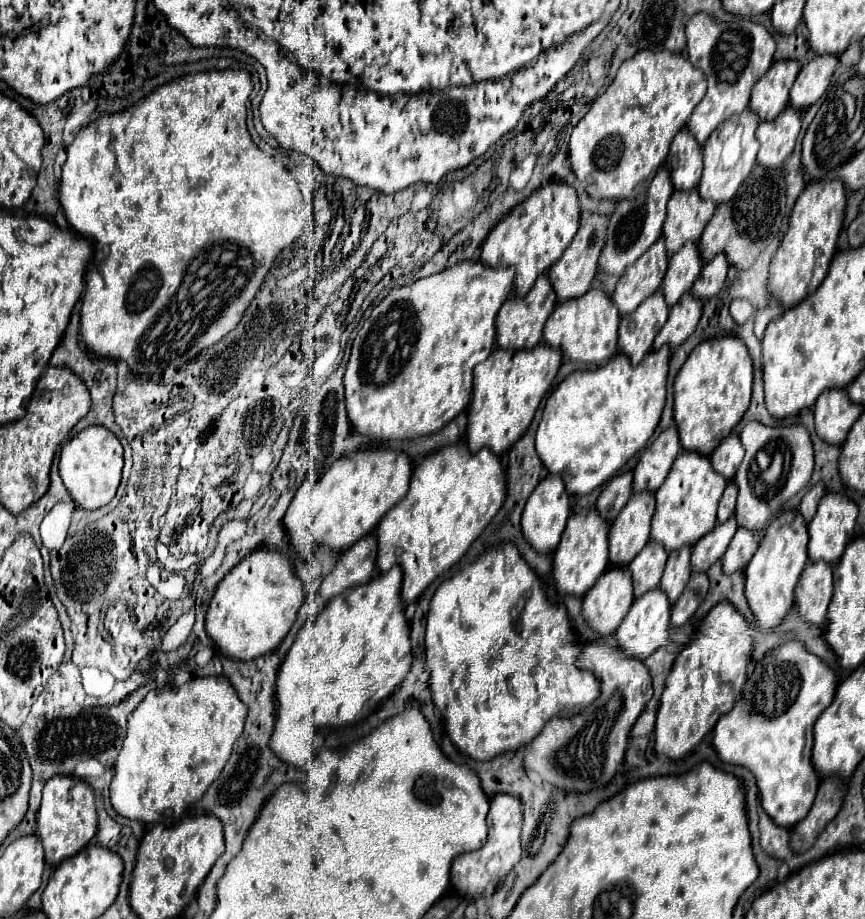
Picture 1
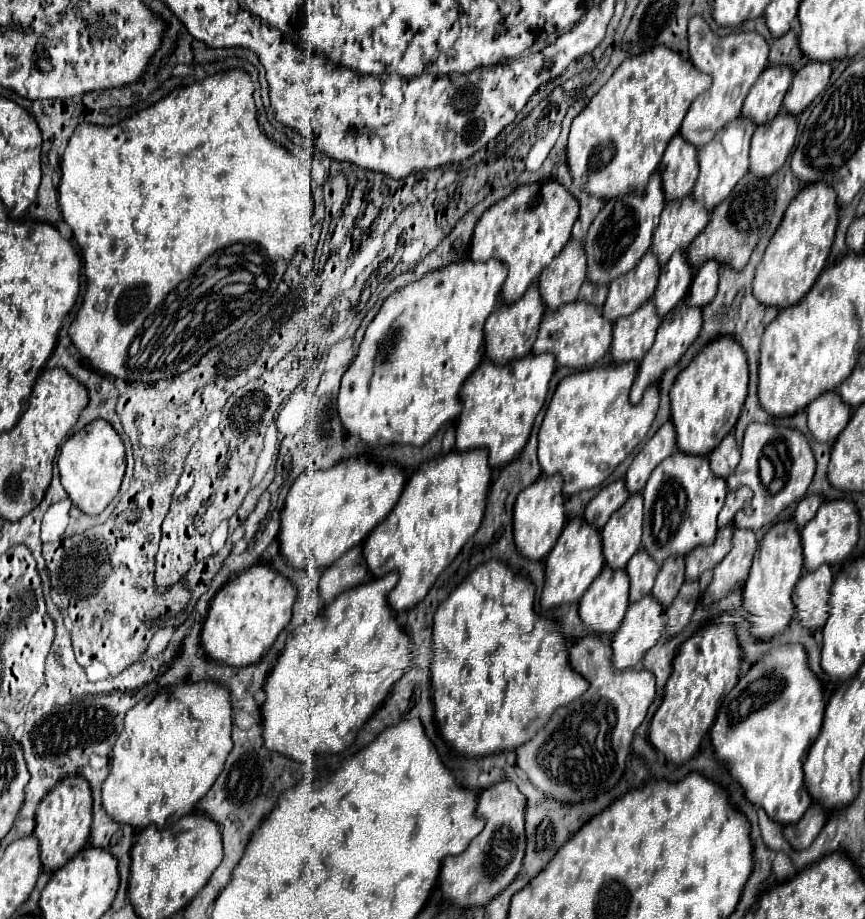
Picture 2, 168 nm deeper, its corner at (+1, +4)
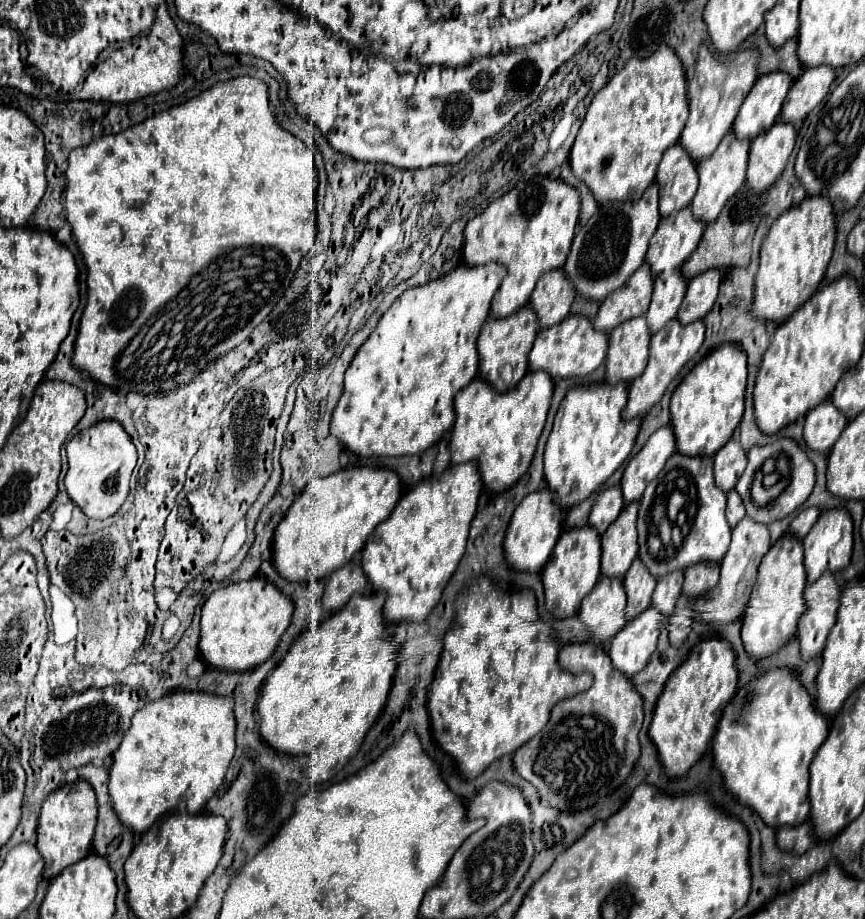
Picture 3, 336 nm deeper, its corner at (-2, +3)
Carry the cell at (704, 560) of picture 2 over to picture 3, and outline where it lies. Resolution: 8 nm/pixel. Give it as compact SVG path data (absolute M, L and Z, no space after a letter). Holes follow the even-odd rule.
M693 564L685 570L683 594L691 598L699 598L705 592L711 592L719 580L719 564Z

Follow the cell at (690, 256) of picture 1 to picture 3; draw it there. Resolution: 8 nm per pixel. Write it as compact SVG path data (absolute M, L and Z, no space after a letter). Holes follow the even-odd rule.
M679 270L663 272L655 278L651 306L645 314L651 334L659 332L669 320L673 320L677 316L685 290L687 290L687 280L681 276Z

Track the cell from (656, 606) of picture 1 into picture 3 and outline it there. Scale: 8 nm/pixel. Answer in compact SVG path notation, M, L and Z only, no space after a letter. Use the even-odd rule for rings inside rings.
M647 608L645 612L641 612L641 616L621 628L621 632L617 632L617 636L613 638L609 650L615 670L629 678L641 672L641 668L645 668L651 654L655 652L657 636L663 626L665 616L661 616L661 612L657 612L655 608Z

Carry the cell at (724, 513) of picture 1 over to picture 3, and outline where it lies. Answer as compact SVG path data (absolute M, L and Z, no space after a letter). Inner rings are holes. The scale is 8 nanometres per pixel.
M731 490L729 494L727 494L727 522L729 522L729 526L733 528L733 526L737 526L737 522L741 520L741 518L745 518L745 506L743 506L743 500L741 500L741 496L735 492L735 490Z

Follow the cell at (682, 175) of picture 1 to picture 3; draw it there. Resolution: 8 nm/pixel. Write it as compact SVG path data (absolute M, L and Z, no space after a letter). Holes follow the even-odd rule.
M679 144L671 146L663 154L657 166L655 182L659 184L661 216L669 216L669 212L677 212L691 204L699 180L697 180L695 162Z

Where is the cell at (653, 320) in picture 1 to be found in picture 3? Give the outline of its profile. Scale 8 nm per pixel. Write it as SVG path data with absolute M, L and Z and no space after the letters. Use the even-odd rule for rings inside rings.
M645 316L633 318L617 326L609 334L609 350L605 360L605 382L633 382L645 370L649 358L649 328Z

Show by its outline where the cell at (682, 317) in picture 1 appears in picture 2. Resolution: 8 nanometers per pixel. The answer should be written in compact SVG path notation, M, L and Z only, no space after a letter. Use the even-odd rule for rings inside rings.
M684 299L674 307L674 311L670 311L668 315L662 317L662 323L660 323L660 327L658 327L654 345L650 347L650 351L648 351L646 357L642 359L640 369L638 369L638 375L636 375L636 379L634 379L632 393L630 393L630 403L632 403L632 405L638 405L638 403L640 403L644 389L646 389L652 381L658 381L666 369L674 367L674 365L680 361L680 357L684 355L684 351L686 351L686 349L690 347L690 343L698 337L700 325L702 325L702 309L690 307L688 303L684 303Z

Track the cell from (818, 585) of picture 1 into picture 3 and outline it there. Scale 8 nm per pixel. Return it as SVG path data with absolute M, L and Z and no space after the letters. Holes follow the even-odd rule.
M825 572L819 580L807 584L805 588L807 610L801 616L797 630L797 640L801 644L803 660L817 658L823 652L827 634L835 622L839 598L841 598L841 588L837 586L831 572Z

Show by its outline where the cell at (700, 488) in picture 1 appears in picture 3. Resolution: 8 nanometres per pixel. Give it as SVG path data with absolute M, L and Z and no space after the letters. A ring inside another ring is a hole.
M673 454L665 468L661 470L661 476L657 476L655 482L651 482L639 502L639 518L637 518L637 530L639 530L639 558L641 562L653 572L653 576L661 578L673 570L685 570L691 564L697 562L721 562L725 552L729 550L731 540L731 528L725 518L725 492L719 490L713 482L713 460L709 456L681 456ZM673 492L689 496L687 504L683 504L681 512L677 514L675 522L667 516L667 504L669 496ZM659 522L665 522L669 526L669 538L665 540L663 528ZM649 540L659 540L659 548L649 550Z

